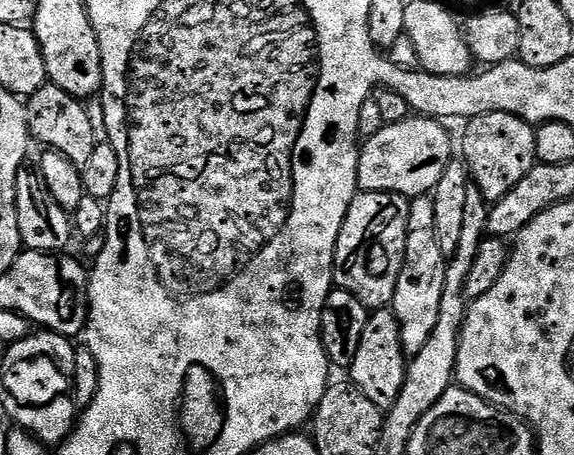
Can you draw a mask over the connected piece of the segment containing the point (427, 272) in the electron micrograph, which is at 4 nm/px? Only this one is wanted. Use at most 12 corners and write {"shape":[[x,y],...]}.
{"shape":[[432,196],[408,211],[404,267],[392,302],[402,350],[428,343],[448,258],[436,243]]}

